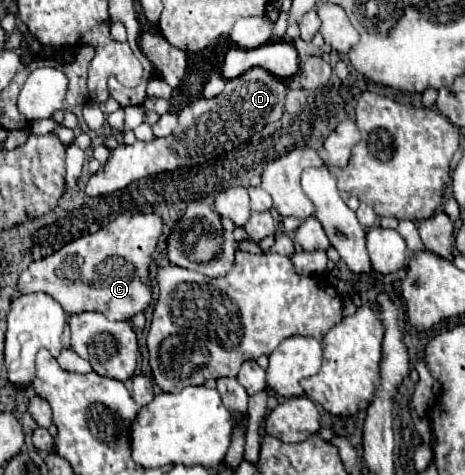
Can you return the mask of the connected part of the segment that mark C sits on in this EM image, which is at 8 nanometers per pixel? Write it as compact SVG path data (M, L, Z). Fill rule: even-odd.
M154 213L120 215L100 231L84 235L64 245L60 251L30 263L18 279L18 289L20 293L42 291L54 297L70 315L98 311L112 321L130 319L134 313L144 311L150 303L150 289L146 281L160 231L162 219Z

